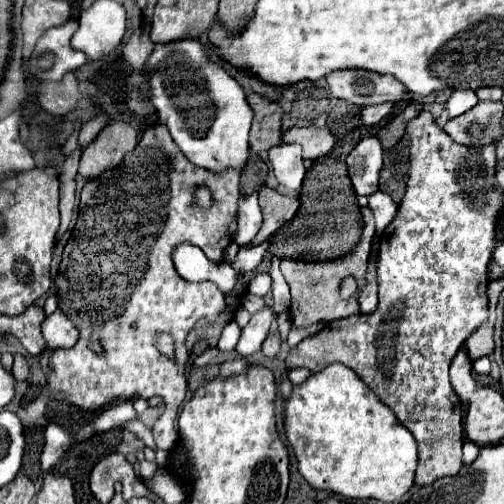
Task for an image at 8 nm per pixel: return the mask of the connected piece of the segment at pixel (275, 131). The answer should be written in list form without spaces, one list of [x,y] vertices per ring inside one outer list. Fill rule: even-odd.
[[[254,91],[248,93],[248,103],[254,109],[254,121],[250,129],[250,149],[252,151],[268,151],[274,145],[280,145],[282,139],[282,107]]]

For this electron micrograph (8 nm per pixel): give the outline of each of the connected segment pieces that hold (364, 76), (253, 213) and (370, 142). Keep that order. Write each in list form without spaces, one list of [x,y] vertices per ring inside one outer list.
[[[364,69],[332,71],[326,77],[334,97],[366,107],[386,101],[400,101],[404,85],[392,75],[380,75]]]
[[[256,193],[242,195],[238,199],[236,221],[238,221],[238,245],[248,245],[262,225],[262,213]]]
[[[366,137],[352,149],[348,155],[348,173],[356,195],[368,197],[378,191],[382,157],[382,145],[376,137]]]

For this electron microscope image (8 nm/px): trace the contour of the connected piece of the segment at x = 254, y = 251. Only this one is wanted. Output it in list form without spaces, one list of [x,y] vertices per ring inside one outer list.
[[[266,239],[266,243],[260,243],[256,247],[250,247],[250,249],[242,249],[238,251],[232,267],[236,273],[246,273],[246,271],[252,271],[256,269],[256,265],[262,261],[264,253],[268,251],[268,245],[270,245],[270,239]]]

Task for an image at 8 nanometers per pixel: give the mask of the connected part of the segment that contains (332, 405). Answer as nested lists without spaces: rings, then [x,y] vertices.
[[[332,363],[326,369],[312,373],[304,383],[294,385],[292,395],[284,403],[282,417],[286,441],[296,455],[298,471],[312,489],[336,493],[348,499],[376,499],[392,503],[414,485],[418,451],[412,433],[396,421],[390,407],[386,407],[350,367]]]

